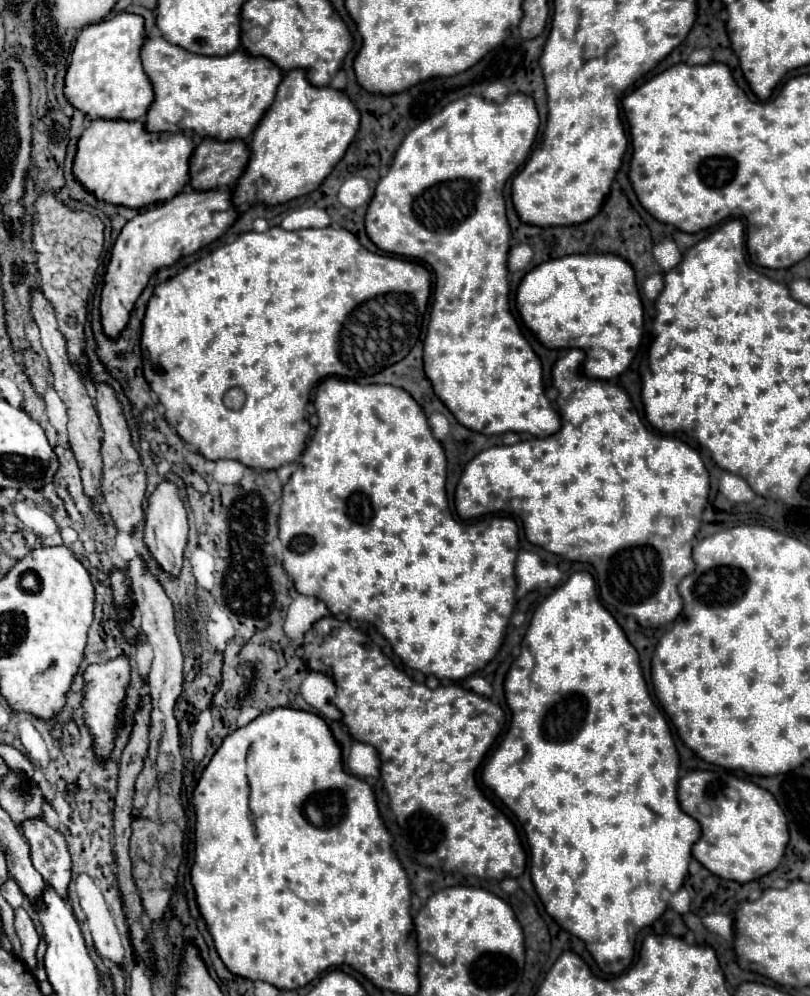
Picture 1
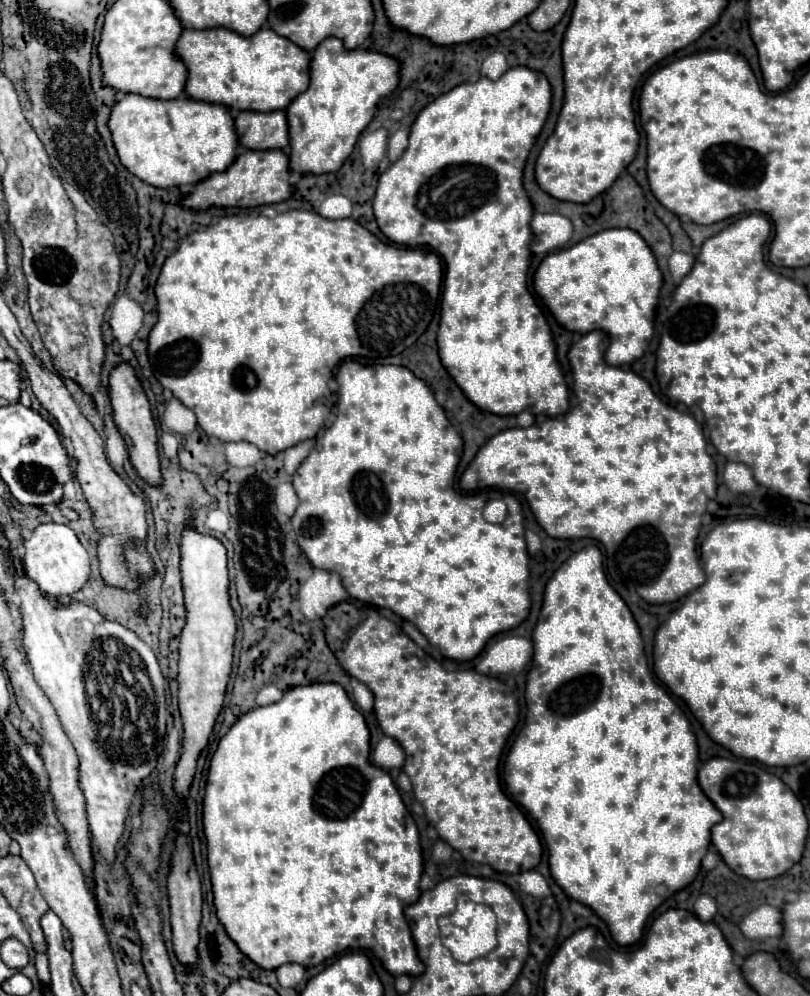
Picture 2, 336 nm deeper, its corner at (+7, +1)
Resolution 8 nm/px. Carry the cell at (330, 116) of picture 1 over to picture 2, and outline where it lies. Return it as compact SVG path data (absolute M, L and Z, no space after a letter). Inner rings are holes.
M330 36L312 54L310 86L288 106L290 168L300 174L336 172L352 154L362 130L372 122L376 104L396 90L400 60L376 50L346 50Z

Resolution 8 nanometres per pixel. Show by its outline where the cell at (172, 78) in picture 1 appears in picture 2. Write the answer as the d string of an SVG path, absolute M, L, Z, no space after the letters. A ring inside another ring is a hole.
M206 28L206 30L184 30L178 44L176 54L188 66L188 84L186 92L204 102L226 104L232 110L256 110L256 112L272 112L286 108L300 92L304 92L310 84L310 52L292 44L288 38L276 34L272 28L262 28L252 36L240 36L228 28Z

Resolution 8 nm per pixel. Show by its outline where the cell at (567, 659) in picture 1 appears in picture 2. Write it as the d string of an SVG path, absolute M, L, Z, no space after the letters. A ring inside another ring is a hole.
M588 546L572 554L550 578L544 590L544 604L532 634L532 642L534 642L534 660L526 678L528 714L526 714L524 728L520 730L518 738L514 740L506 756L504 780L512 798L538 822L538 828L542 830L544 842L550 852L548 862L550 862L550 872L554 880L564 888L564 892L572 900L578 900L590 906L602 920L606 920L612 938L620 946L630 946L642 938L648 916L674 892L686 888L696 878L696 874L700 872L700 862L710 848L710 830L714 824L722 820L722 812L708 800L708 796L704 796L698 784L698 770L696 770L698 742L696 742L696 734L692 732L692 724L686 718L686 714L680 710L676 700L670 696L670 692L664 686L660 686L654 674L650 672L640 628L630 608L622 600L622 596L608 584L608 578L602 568L602 552L598 546Z

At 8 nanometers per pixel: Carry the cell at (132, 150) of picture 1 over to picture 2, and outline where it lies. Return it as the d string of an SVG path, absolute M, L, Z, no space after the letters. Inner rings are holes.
M126 94L112 108L108 124L122 164L134 176L158 188L198 184L214 172L224 172L236 158L240 146L228 106L188 96L160 100Z

